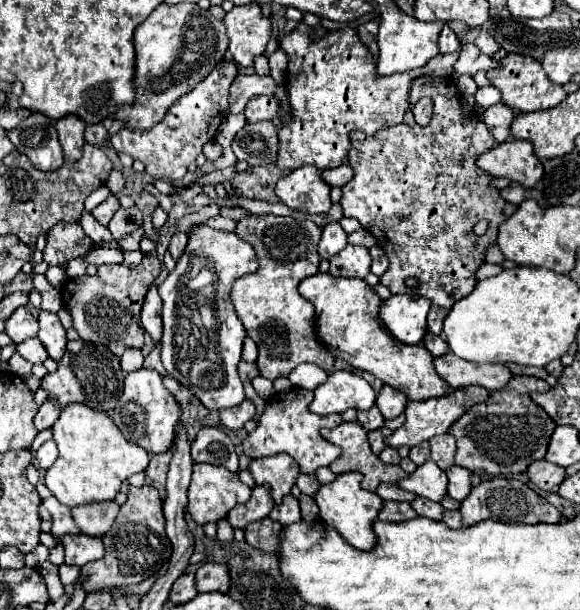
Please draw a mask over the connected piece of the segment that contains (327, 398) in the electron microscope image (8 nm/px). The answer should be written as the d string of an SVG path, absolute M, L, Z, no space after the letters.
M335 371L315 389L311 411L317 415L331 415L345 413L347 409L371 409L373 405L375 391L363 377L351 371Z

